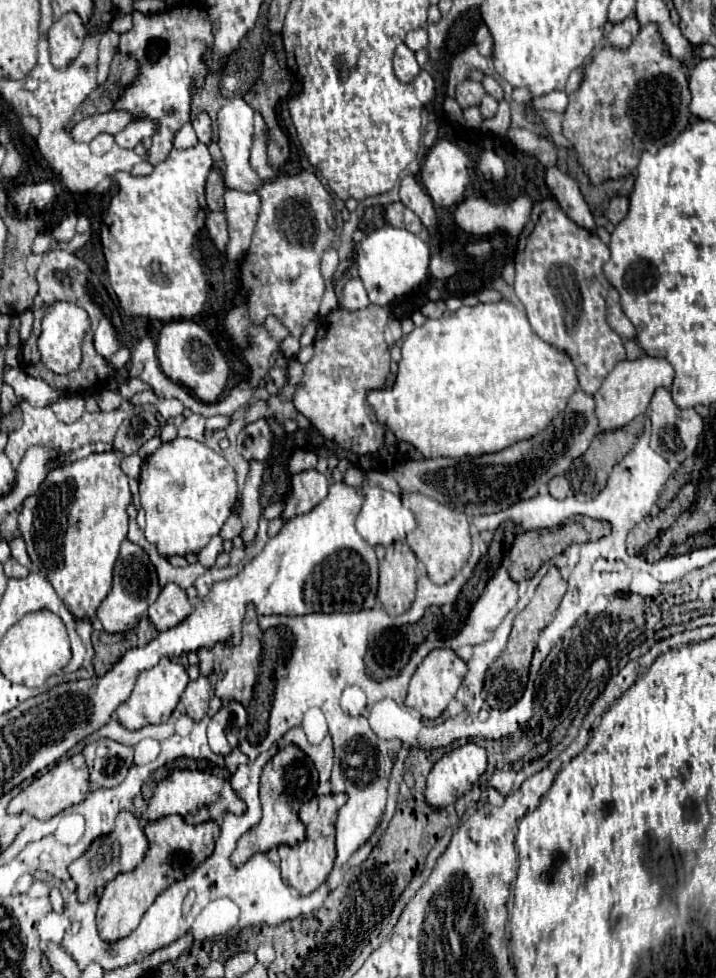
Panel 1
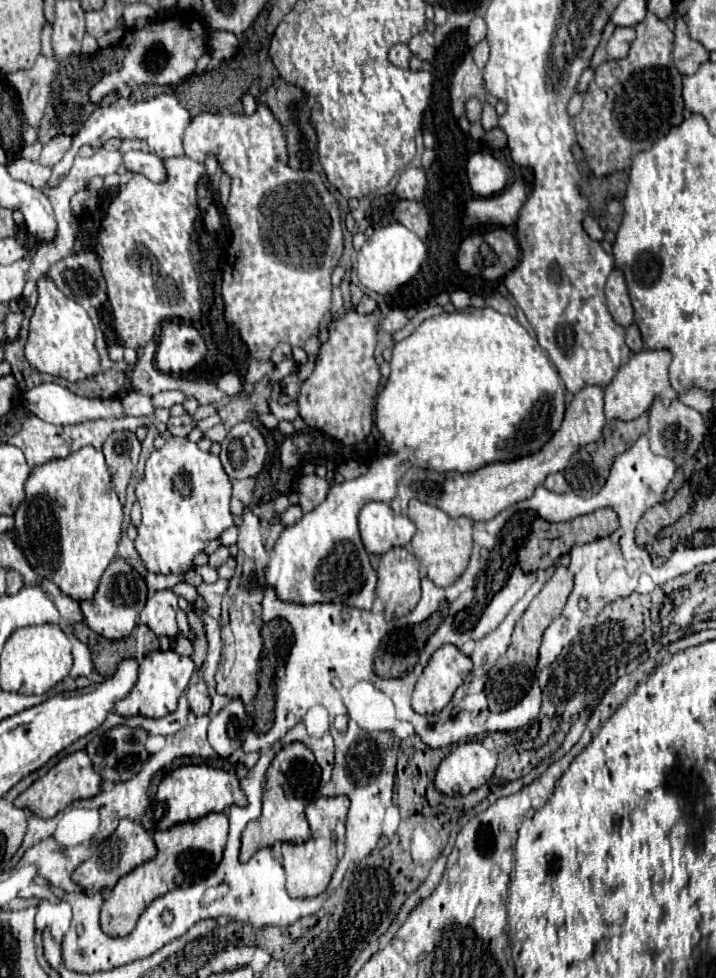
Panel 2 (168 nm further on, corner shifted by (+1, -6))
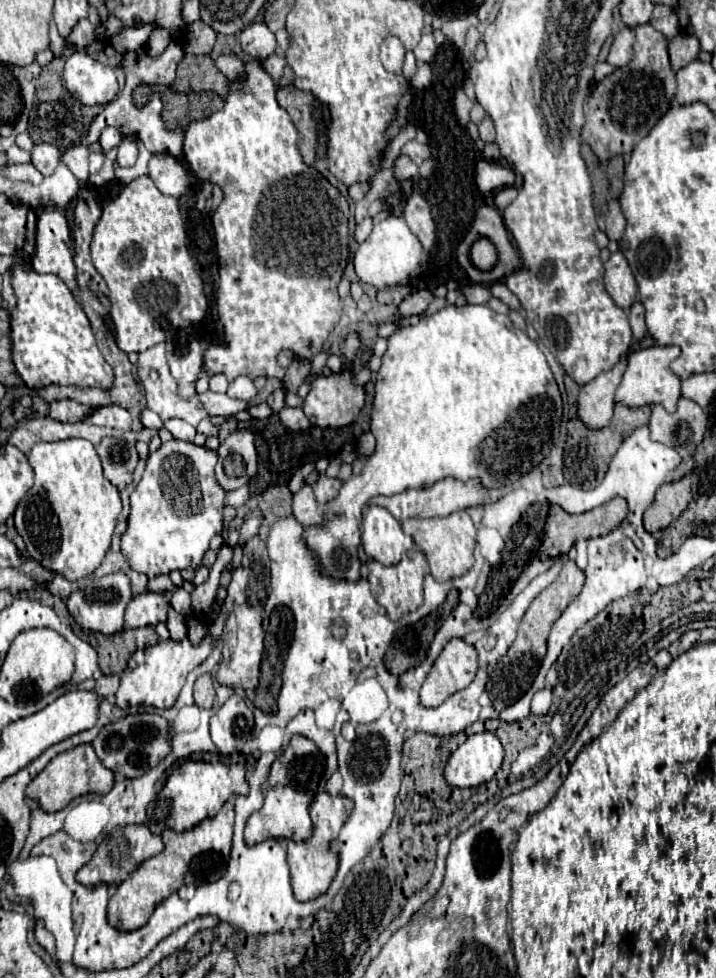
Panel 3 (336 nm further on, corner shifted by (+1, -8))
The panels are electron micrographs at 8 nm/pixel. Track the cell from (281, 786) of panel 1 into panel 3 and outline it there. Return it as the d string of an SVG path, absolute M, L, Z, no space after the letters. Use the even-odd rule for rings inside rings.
M292 736L284 754L276 758L276 762L272 764L268 776L270 788L266 792L264 806L258 812L254 812L246 822L246 832L244 832L246 844L254 846L266 838L292 838L296 842L302 842L308 836L312 836L312 820L308 816L308 806L324 774L324 762L326 762L324 754L310 738Z

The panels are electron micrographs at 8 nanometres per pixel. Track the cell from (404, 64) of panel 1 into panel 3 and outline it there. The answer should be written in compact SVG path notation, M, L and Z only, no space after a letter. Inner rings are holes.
M388 36L382 44L380 44L380 60L384 64L384 68L392 74L400 74L402 72L402 64L404 64L404 46L396 36Z

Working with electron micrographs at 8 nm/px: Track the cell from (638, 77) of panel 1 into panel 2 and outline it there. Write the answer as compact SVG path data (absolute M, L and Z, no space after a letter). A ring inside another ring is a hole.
M646 12L644 20L636 24L636 38L632 42L630 54L622 60L606 60L596 68L594 78L584 94L582 112L574 116L576 138L594 176L602 178L628 170L632 158L640 150L650 150L660 138L664 138L664 134L668 134L668 130L672 130L672 126L680 126L684 120L682 76L672 62L672 42L674 32L660 18L656 18L656 14Z

